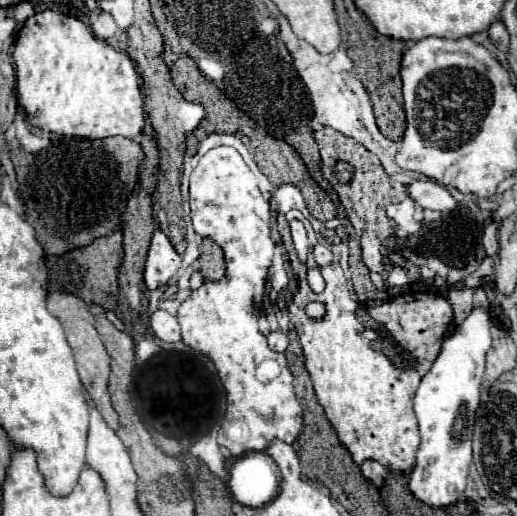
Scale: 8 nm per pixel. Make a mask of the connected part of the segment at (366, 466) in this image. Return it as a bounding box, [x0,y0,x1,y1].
[361,460,389,488]

